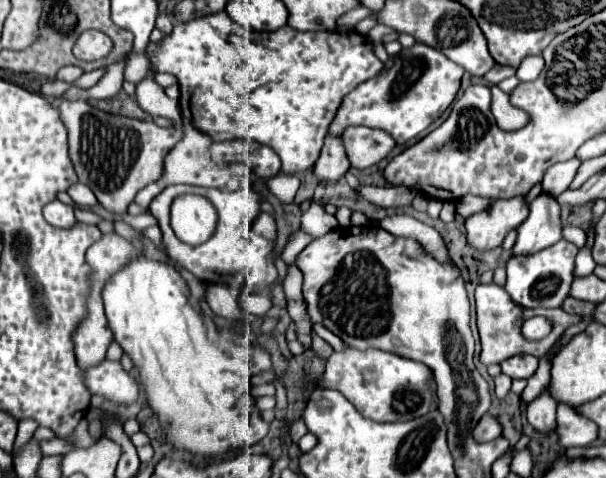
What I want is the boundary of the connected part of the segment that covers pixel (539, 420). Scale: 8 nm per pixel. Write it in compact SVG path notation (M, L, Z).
M548 386L528 404L528 422L538 432L550 432L556 428L556 400L552 398Z

